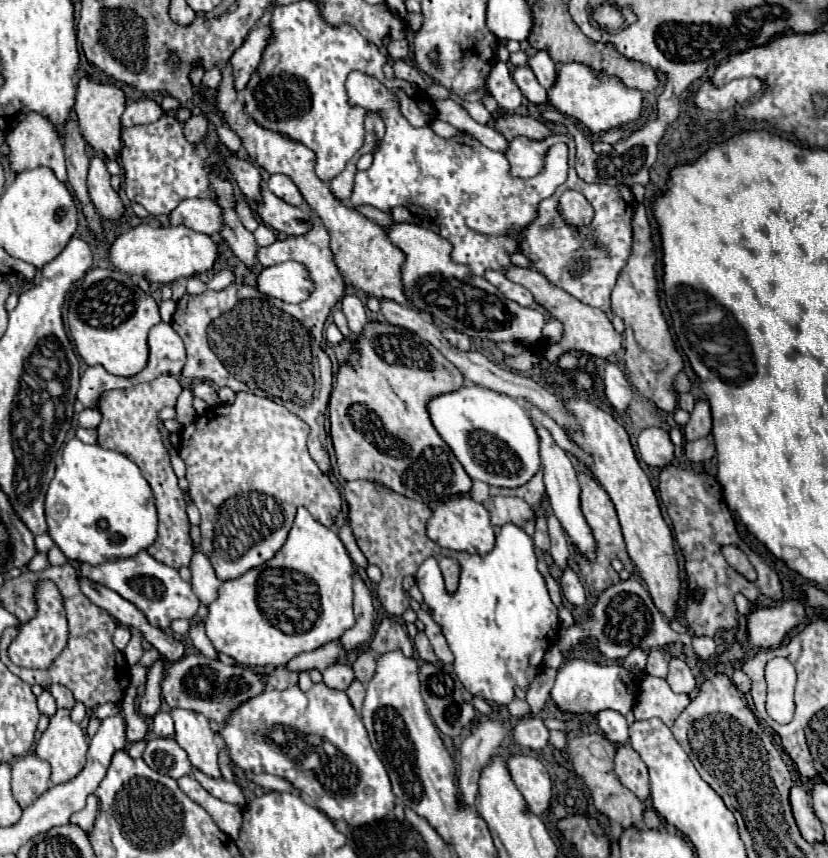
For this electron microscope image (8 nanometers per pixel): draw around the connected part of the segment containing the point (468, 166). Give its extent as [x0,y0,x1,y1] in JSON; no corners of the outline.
[347,72,567,276]

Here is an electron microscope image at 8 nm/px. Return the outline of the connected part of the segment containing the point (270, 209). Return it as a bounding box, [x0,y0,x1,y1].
[255,188,311,236]

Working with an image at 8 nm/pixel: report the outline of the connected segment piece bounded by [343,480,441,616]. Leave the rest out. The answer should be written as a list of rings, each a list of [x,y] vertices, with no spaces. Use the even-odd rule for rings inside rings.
[[[367,480],[347,482],[343,496],[349,504],[349,524],[357,540],[357,546],[365,554],[367,562],[379,566],[383,572],[377,596],[389,614],[401,616],[401,612],[409,608],[407,596],[401,588],[403,578],[415,574],[425,558],[441,554],[441,548],[425,534],[425,522],[429,520],[431,510],[423,502],[399,496],[383,488],[381,484],[371,484]]]

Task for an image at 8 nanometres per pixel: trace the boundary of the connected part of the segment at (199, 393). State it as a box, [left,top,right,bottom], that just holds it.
[193,382,219,406]

